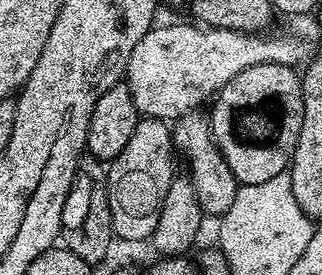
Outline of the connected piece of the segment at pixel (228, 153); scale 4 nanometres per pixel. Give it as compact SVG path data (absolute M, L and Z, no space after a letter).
M255 64L230 78L226 86L216 93L211 101L210 123L212 136L216 140L226 166L234 174L237 185L267 182L274 174L289 171L292 155L298 146L298 134L302 134L302 110L304 109L304 89L302 76L296 68L281 64Z

